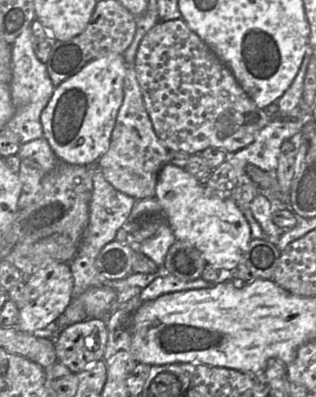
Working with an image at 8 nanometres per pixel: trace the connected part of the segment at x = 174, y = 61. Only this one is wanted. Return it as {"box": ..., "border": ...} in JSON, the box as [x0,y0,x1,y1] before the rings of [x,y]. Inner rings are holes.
{"box":[133,18,270,154],"border":[[[182,18],[158,22],[143,37],[133,66],[154,132],[168,150],[199,154],[208,147],[234,154],[252,143],[270,119],[241,88],[231,70]]]}

